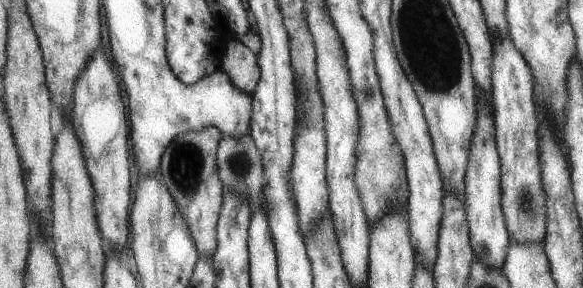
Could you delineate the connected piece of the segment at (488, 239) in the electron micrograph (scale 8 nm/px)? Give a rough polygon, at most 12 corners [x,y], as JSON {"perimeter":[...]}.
{"perimeter":[[475,87],[463,208],[473,255],[501,271],[509,233],[490,99]]}

